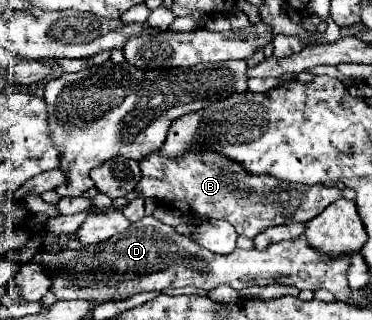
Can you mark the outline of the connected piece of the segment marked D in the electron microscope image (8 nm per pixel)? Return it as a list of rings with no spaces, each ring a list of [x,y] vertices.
[[[145,216],[131,224],[125,232],[111,236],[109,240],[81,250],[63,250],[59,254],[47,254],[45,248],[35,254],[33,262],[45,264],[53,272],[51,290],[59,300],[85,298],[101,304],[109,298],[133,296],[145,290],[163,290],[167,286],[195,286],[211,290],[219,284],[227,284],[235,290],[247,286],[267,286],[267,284],[291,284],[299,290],[319,290],[327,288],[337,300],[347,302],[347,270],[351,266],[353,254],[343,258],[327,258],[309,246],[305,234],[289,242],[275,242],[267,250],[235,250],[231,254],[213,254],[211,250],[199,246],[187,236],[179,234],[175,228],[159,222],[153,216]]]

